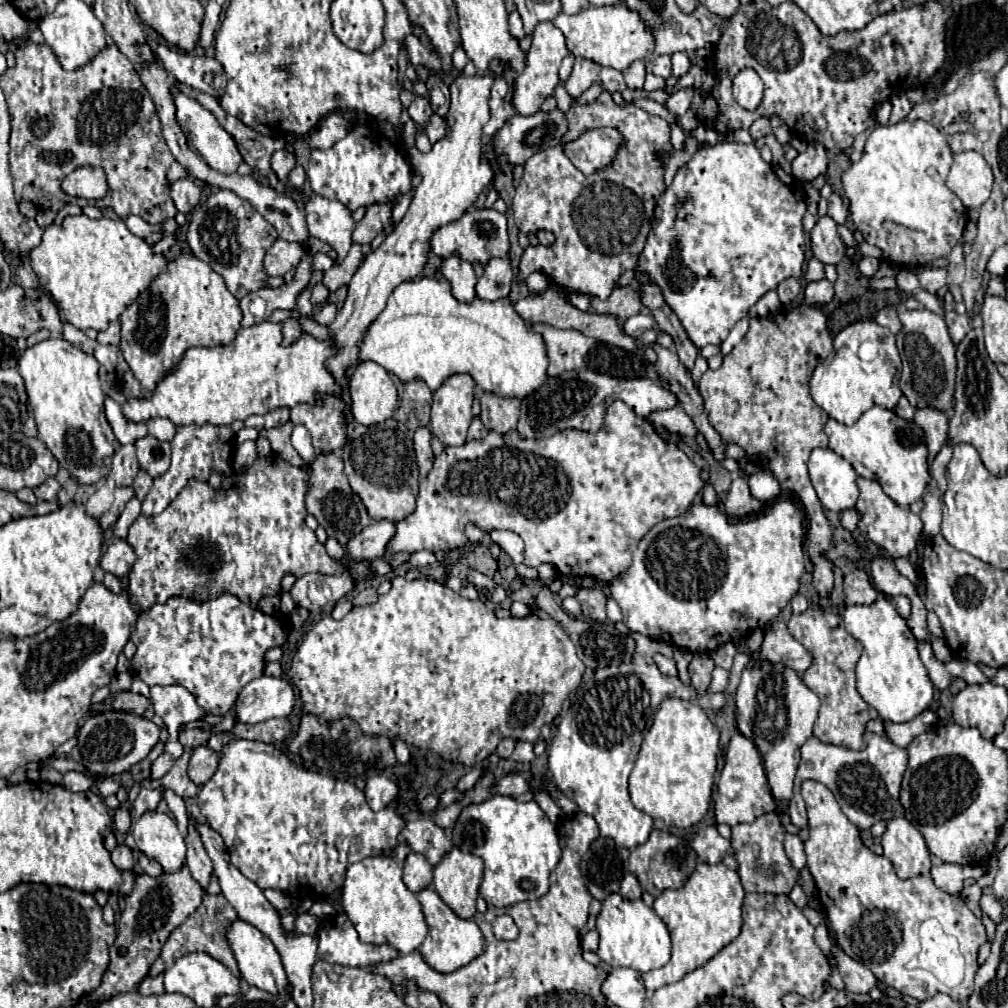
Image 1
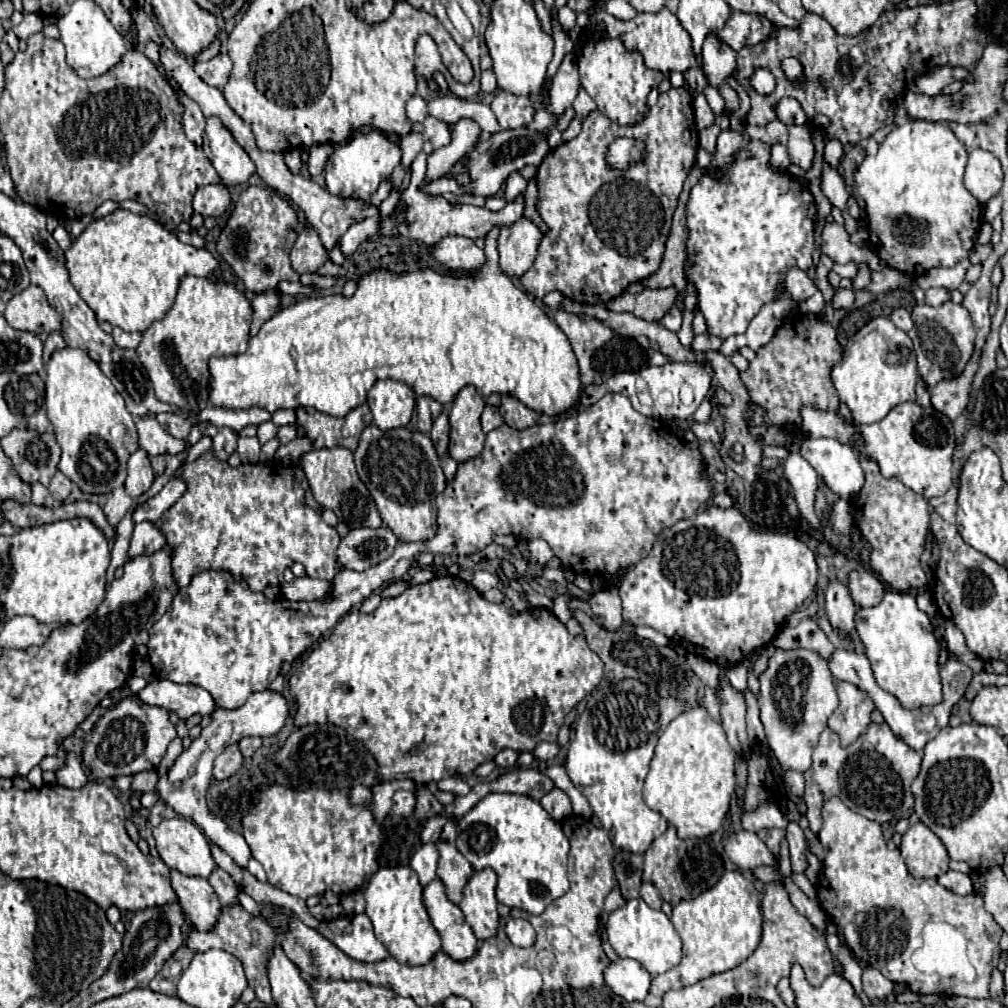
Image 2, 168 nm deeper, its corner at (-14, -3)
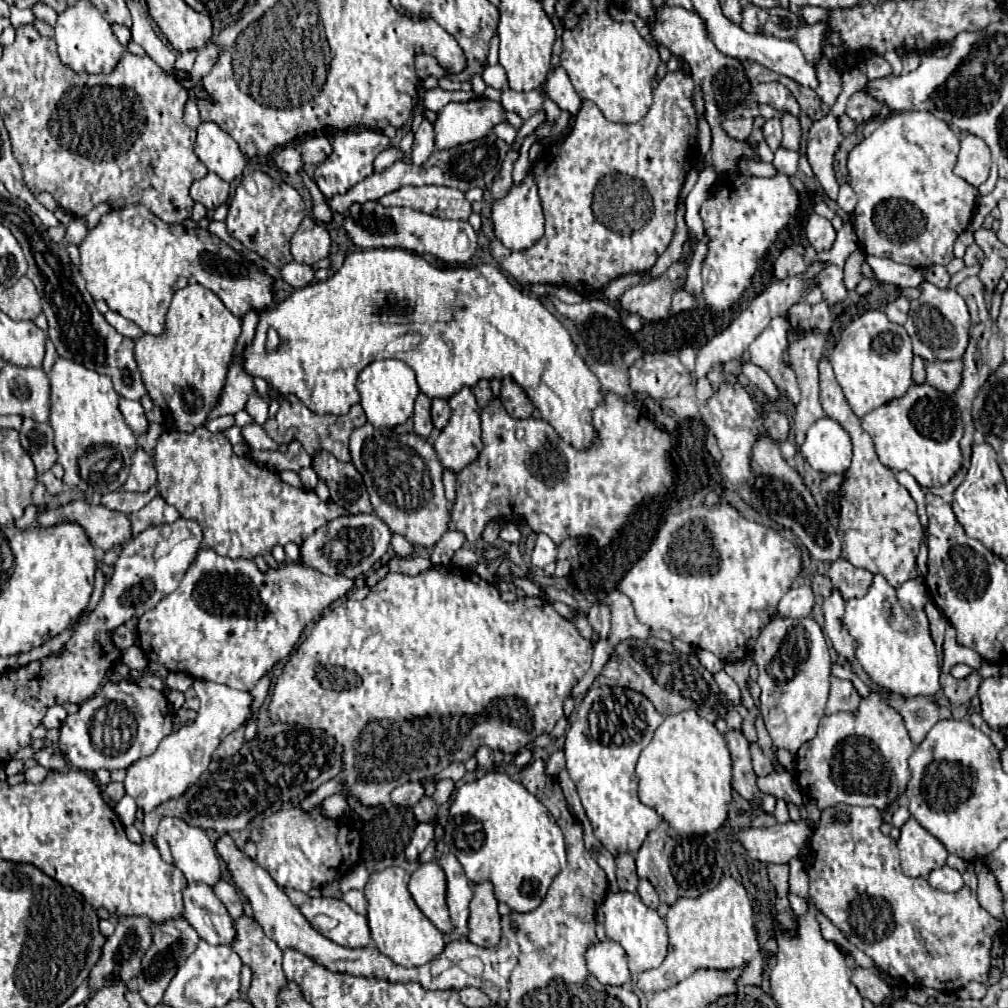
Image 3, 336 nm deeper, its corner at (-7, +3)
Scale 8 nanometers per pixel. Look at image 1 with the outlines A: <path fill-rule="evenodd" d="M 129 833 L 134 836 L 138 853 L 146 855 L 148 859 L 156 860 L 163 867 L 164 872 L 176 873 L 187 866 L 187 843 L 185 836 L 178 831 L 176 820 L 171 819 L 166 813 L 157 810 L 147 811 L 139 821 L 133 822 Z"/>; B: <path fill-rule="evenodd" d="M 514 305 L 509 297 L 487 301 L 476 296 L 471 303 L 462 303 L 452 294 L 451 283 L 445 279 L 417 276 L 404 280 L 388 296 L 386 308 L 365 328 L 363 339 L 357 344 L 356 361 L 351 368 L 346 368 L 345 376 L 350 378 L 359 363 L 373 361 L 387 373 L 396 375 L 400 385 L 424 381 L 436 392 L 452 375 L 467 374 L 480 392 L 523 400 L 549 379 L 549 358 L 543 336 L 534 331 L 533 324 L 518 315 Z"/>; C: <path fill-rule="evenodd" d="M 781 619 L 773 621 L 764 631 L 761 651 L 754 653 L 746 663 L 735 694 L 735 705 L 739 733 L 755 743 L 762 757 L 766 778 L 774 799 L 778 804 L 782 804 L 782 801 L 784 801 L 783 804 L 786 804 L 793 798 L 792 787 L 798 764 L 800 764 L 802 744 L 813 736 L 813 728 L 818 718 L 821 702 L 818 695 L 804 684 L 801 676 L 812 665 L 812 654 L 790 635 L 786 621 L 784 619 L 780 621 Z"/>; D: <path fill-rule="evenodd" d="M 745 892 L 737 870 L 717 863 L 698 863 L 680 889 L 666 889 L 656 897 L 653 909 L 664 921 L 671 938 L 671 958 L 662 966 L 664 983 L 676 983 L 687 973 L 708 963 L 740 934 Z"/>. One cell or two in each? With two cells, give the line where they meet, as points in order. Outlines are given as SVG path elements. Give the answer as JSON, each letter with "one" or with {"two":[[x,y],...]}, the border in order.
{"A":"one","B":"one","C":{"two":[[752,657],[764,657],[773,662],[782,662],[801,673]]},"D":"one"}

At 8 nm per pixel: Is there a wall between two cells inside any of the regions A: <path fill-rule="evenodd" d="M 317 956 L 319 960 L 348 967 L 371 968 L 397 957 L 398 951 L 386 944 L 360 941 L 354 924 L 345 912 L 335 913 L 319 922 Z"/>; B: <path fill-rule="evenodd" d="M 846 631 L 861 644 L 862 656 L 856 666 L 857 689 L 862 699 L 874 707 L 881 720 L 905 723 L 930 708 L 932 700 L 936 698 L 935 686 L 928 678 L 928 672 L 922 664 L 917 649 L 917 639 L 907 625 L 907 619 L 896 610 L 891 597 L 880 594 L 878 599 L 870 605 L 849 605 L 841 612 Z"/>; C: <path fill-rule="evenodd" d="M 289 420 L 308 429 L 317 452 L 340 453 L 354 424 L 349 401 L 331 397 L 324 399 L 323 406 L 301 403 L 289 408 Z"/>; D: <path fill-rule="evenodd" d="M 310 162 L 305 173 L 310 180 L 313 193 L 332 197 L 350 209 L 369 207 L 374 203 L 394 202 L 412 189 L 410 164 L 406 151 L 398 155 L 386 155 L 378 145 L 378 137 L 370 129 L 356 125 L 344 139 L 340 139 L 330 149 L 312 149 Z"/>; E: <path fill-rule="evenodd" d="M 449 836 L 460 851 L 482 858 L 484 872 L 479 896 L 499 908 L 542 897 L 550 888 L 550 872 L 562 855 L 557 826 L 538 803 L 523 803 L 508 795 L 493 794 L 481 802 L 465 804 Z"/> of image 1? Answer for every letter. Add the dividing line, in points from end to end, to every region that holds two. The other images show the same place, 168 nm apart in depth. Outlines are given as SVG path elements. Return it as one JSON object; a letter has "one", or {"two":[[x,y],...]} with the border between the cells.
{"A":"one","B":"one","C":"one","D":"one","E":"one"}

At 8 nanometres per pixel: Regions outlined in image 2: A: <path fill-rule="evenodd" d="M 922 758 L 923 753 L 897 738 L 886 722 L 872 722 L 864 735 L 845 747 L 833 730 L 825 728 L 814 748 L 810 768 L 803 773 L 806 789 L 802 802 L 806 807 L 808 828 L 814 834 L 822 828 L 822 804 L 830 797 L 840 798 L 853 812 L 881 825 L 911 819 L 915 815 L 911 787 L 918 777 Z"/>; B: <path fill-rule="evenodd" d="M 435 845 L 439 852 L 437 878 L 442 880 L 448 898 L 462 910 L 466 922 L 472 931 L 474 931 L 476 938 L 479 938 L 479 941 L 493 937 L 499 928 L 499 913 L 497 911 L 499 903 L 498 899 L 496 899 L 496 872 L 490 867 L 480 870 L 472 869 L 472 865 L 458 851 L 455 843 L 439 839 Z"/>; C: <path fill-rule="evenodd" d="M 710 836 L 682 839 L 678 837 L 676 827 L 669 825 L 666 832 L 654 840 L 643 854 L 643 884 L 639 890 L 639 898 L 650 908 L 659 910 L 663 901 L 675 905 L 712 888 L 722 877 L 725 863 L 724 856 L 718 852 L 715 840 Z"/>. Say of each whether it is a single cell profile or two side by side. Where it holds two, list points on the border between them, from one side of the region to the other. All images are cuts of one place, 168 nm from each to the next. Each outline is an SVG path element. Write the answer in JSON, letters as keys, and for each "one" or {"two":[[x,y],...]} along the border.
{"A":"one","B":{"two":[[473,869],[463,885],[461,897],[457,904]]},"C":{"two":[[643,882],[649,881],[659,892],[663,900]]}}

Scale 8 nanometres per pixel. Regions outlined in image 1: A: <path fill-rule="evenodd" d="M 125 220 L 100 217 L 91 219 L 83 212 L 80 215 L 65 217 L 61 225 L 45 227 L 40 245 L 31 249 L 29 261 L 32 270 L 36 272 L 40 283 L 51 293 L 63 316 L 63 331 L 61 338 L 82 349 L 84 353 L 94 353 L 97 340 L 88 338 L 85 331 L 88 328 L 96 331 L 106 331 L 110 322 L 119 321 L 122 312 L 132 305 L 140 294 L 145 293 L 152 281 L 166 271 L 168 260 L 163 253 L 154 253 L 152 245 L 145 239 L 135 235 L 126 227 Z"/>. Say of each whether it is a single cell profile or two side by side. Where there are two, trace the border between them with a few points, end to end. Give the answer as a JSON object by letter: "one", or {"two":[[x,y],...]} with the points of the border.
{"A":{"two":[[63,318],[74,325],[84,332]]}}

